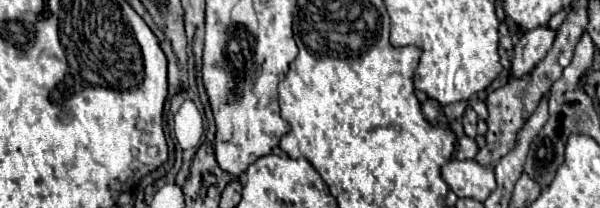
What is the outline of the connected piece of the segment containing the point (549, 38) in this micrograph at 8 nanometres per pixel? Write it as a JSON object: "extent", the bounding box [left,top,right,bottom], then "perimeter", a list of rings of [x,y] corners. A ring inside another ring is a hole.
{"extent":[512,26,556,76],"perimeter":[[[538,26],[534,30],[524,32],[520,42],[514,46],[514,58],[512,58],[512,74],[524,76],[528,74],[552,48],[556,38],[556,30],[548,26]]]}

